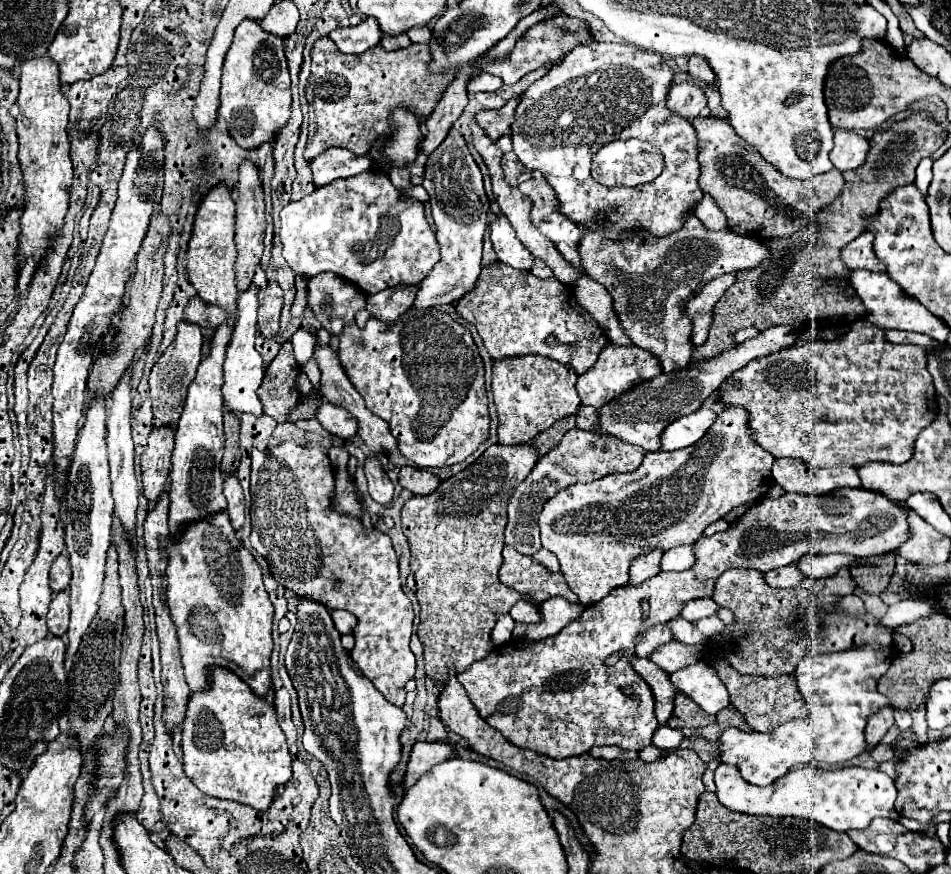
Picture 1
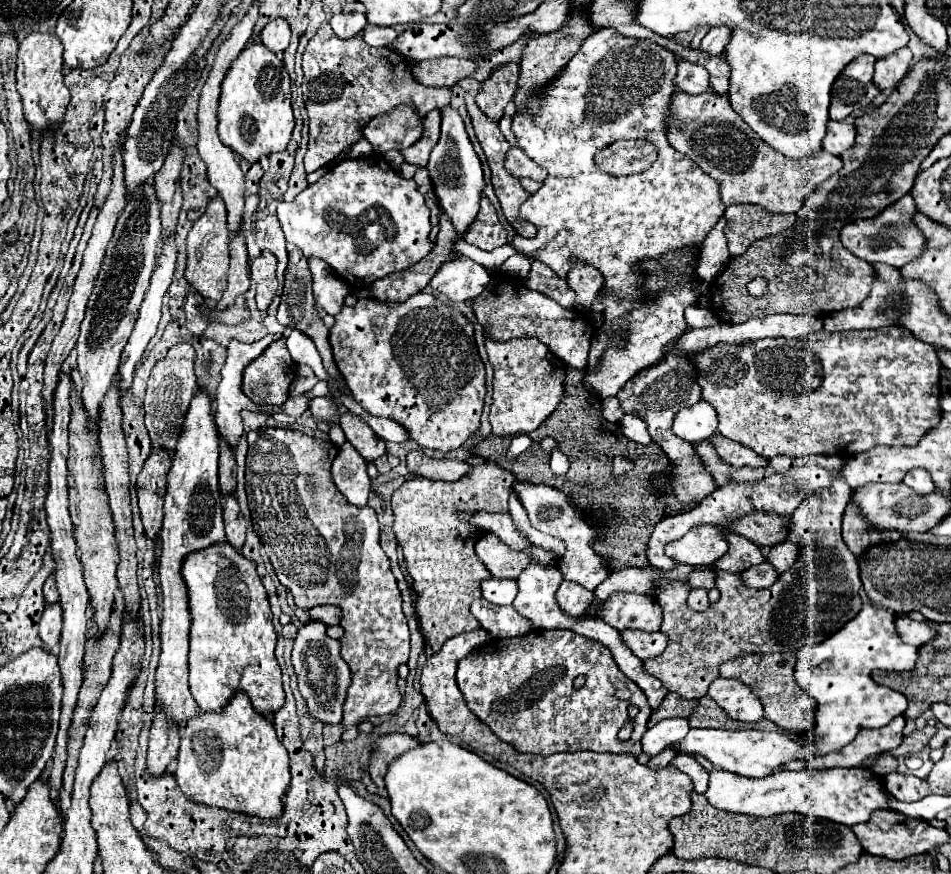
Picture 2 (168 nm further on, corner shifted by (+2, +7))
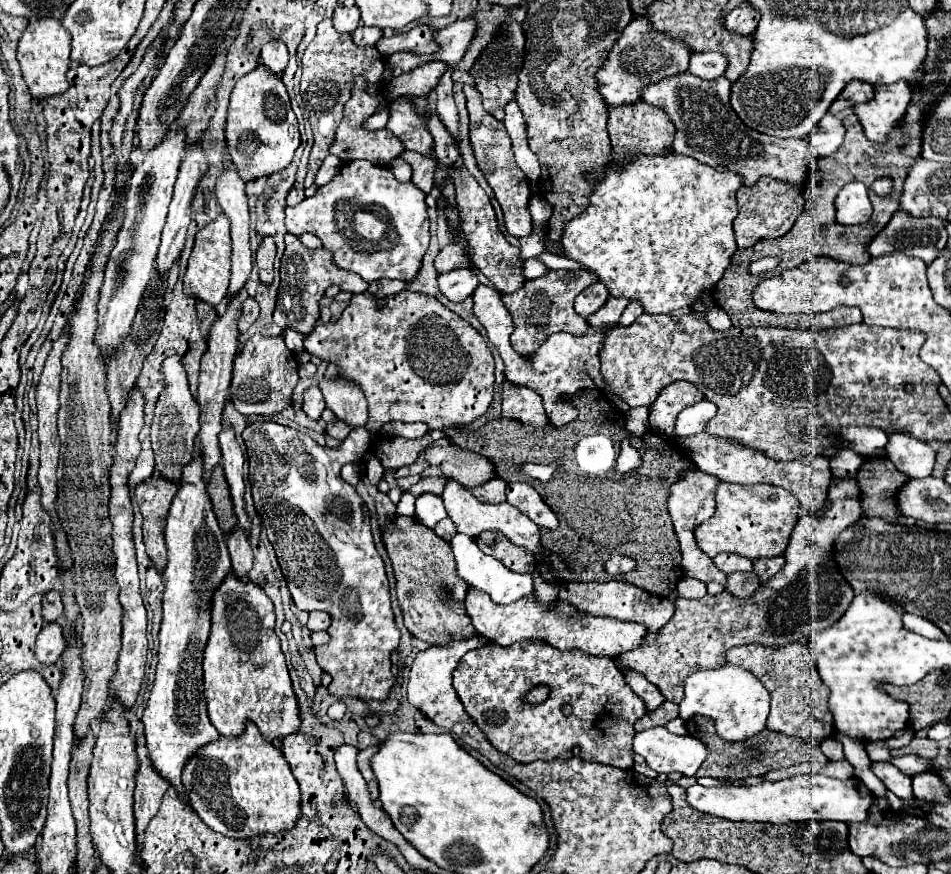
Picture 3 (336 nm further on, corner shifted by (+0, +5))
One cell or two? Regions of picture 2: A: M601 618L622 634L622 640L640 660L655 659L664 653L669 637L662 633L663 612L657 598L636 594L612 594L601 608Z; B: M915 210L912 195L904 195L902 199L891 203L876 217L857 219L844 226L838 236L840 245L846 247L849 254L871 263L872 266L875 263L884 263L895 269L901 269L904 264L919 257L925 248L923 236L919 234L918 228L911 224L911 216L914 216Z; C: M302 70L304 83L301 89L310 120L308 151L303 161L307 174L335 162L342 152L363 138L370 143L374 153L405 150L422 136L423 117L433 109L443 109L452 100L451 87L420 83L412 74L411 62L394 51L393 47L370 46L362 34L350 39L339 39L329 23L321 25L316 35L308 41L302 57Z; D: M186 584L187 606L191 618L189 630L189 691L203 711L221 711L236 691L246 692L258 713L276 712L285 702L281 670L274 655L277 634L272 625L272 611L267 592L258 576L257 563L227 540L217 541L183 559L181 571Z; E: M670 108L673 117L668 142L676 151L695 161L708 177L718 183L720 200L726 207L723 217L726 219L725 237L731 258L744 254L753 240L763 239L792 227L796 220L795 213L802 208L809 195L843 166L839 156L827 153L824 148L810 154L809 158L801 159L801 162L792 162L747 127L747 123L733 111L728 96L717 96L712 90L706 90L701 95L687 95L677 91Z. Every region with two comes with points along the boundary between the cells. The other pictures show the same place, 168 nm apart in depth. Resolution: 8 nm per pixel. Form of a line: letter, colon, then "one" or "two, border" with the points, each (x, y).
A: two, border (661, 630), (644, 632), (642, 630), (626, 629), (621, 633)
B: one
C: two, border (422, 117), (409, 104), (399, 105), (389, 113), (378, 114), (362, 130), (363, 137)
D: one
E: two, border (726, 208), (734, 204), (759, 205), (768, 213), (794, 214)

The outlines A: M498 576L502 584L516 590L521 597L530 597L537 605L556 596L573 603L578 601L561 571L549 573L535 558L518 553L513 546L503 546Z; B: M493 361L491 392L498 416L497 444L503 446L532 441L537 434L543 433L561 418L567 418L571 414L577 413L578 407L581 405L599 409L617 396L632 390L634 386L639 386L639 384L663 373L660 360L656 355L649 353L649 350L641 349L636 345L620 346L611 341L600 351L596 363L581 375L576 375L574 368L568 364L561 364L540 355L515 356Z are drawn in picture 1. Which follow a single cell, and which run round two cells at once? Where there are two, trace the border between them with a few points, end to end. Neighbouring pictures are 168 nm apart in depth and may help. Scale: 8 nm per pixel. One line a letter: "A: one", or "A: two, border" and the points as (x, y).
A: one
B: two, border (578, 375), (574, 387), (581, 404)

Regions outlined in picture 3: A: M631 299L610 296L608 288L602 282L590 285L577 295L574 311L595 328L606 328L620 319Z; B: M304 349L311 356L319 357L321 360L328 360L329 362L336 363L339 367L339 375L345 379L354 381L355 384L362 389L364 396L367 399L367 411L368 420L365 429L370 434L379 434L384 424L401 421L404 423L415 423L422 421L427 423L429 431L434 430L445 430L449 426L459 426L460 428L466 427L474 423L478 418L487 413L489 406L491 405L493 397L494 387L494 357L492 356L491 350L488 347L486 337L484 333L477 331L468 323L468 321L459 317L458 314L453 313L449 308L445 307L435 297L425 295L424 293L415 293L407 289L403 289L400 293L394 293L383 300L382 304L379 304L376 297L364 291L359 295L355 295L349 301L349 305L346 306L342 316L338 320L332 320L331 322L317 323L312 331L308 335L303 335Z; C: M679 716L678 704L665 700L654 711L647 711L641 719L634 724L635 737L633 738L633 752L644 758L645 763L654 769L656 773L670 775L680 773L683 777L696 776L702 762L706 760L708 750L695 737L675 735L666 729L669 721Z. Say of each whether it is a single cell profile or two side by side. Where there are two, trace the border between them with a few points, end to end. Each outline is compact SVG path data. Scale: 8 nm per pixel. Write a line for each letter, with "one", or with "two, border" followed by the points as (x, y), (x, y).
A: two, border (609, 295), (599, 309), (586, 319)
B: one
C: two, border (664, 726), (656, 725), (635, 732)

